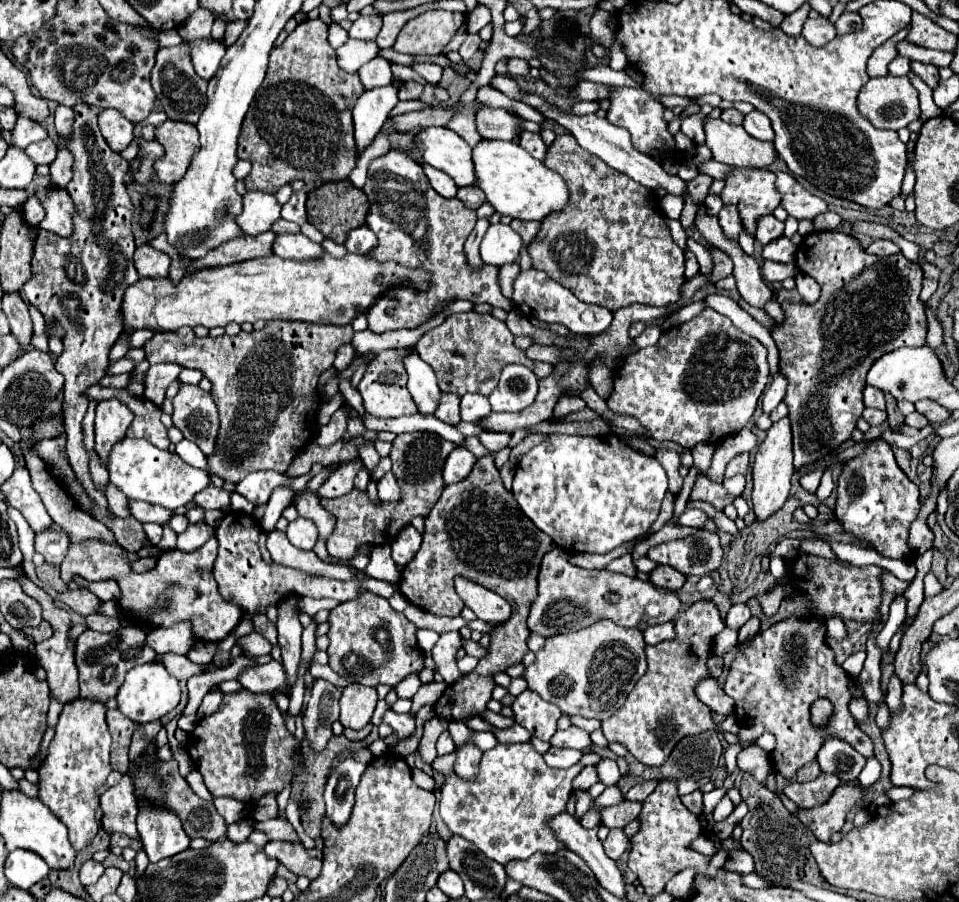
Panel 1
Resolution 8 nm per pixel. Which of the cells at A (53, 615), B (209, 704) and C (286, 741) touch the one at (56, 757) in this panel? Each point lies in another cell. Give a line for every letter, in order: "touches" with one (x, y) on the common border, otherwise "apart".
A: touches (71, 701)
B: apart
C: apart

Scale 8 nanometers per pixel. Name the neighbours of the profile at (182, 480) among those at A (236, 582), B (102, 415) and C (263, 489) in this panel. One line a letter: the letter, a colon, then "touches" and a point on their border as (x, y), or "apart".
A: apart
B: touches (112, 447)
C: apart

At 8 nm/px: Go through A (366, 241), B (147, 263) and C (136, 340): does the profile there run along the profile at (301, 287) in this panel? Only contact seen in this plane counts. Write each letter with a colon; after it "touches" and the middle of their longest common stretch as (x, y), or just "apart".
A: touches (358, 253)
B: touches (154, 277)
C: touches (144, 329)

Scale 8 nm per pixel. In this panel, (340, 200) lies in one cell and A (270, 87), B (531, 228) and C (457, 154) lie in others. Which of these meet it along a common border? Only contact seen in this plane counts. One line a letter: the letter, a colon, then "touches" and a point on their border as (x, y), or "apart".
A: touches (329, 180)
B: apart
C: apart

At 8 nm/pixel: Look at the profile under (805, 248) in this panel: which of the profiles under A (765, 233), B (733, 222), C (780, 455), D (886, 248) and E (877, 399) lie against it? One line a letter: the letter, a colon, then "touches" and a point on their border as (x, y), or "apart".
A: apart
B: apart
C: touches (792, 442)
D: touches (881, 255)
E: touches (862, 396)

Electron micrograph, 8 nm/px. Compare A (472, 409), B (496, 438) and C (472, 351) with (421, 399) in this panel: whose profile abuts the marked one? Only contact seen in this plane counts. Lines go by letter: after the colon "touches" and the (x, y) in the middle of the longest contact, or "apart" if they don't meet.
A: apart
B: apart
C: touches (431, 369)

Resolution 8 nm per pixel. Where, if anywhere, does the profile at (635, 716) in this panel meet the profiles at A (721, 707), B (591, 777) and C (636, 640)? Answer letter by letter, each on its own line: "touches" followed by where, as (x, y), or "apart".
A: touches (701, 699)
B: apart
C: touches (633, 686)

